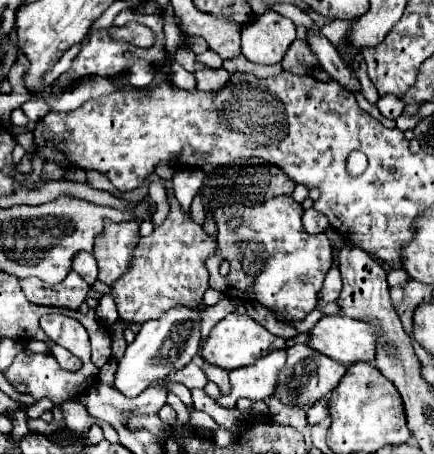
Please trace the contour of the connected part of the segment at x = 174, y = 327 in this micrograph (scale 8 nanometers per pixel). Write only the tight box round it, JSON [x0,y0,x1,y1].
[113,306,201,398]

